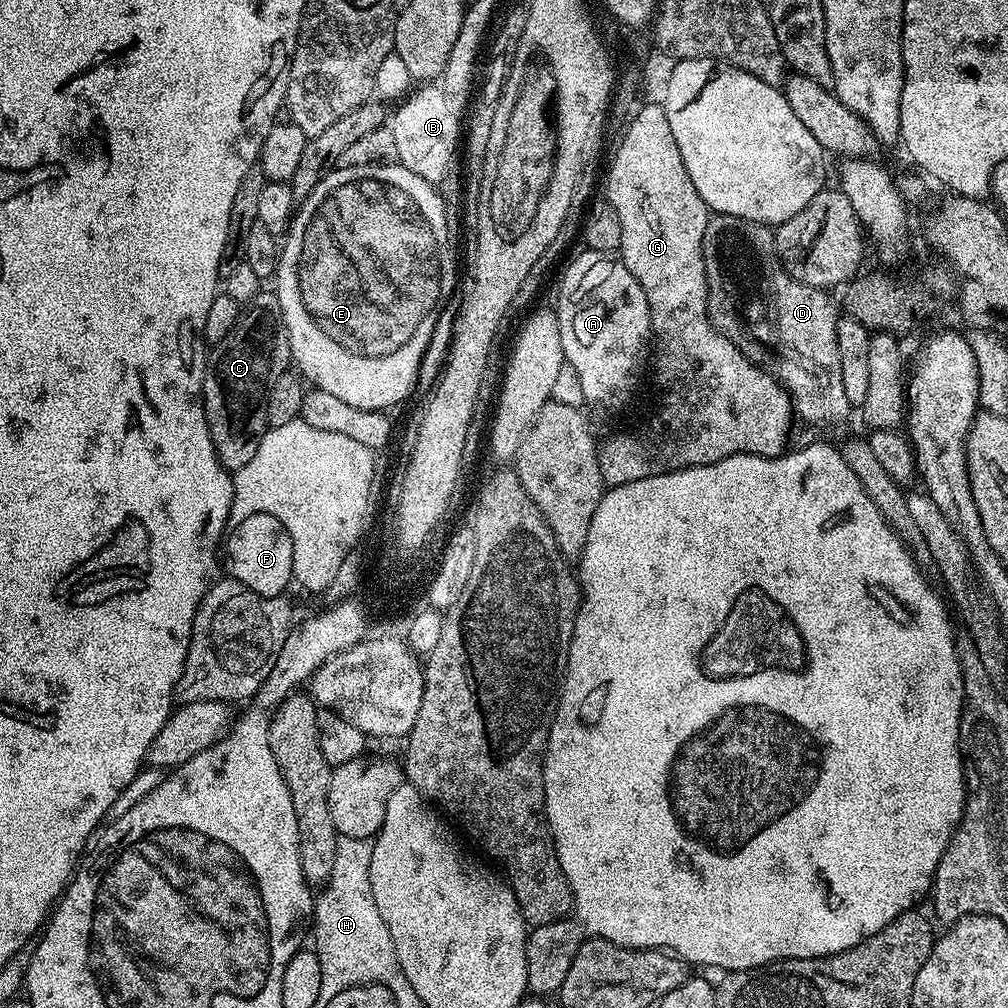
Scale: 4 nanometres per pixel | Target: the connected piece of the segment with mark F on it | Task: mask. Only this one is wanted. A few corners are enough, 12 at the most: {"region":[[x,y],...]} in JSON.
{"region":[[276,515],[229,531],[227,573],[262,597],[293,581],[293,542]]}

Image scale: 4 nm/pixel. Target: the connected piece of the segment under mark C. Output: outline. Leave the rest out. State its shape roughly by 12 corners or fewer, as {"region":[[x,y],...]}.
{"region":[[261,290],[211,349],[204,413],[223,468],[254,458],[291,358]]}

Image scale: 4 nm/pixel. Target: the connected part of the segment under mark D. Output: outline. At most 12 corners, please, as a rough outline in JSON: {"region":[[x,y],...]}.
{"region":[[709,215],[708,321],[842,423],[837,301],[788,275],[767,224]]}

